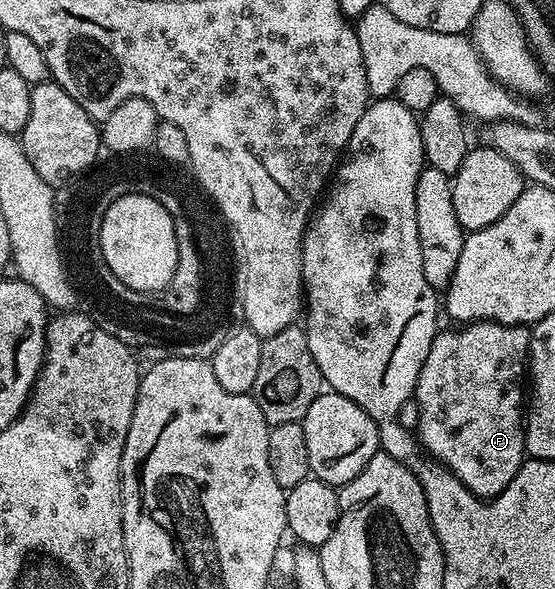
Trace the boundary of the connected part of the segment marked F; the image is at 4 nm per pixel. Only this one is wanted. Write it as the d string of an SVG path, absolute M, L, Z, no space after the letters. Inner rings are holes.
M491 321L467 323L453 330L457 331L438 330L437 336L433 338L431 353L427 353L427 361L423 361L423 369L419 369L417 390L415 392L419 417L417 418L415 434L421 440L422 447L441 464L444 470L449 471L455 477L459 477L459 481L463 481L463 485L478 499L489 501L492 500L493 496L503 493L503 489L507 489L507 485L515 477L515 473L519 473L522 463L527 458L525 448L526 424L523 422L523 405L521 409L521 402L524 404L527 399L527 364L529 362L531 331L529 327L512 327L511 325L492 323Z

